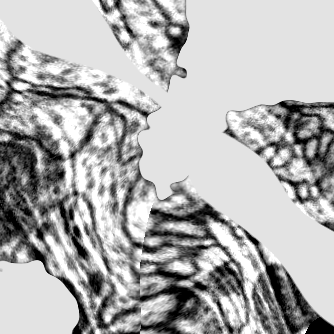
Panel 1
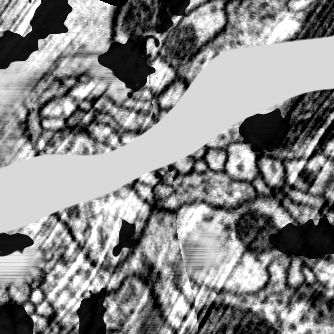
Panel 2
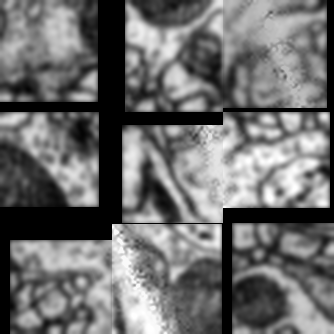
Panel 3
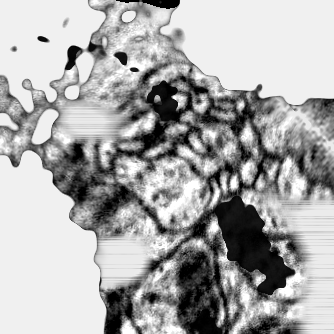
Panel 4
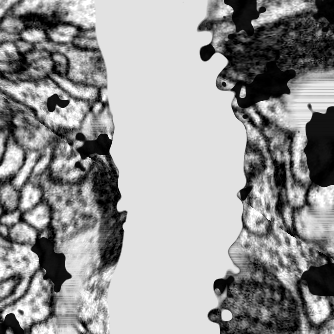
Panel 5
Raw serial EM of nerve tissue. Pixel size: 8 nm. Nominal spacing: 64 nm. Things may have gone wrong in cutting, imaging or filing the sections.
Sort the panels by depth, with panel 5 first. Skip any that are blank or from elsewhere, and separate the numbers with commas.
5, 4, 2, 3, 1

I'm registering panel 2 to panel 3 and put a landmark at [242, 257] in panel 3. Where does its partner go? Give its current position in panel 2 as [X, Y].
[242, 184]

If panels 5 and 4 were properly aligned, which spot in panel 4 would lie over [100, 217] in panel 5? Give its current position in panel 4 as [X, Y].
[171, 295]

